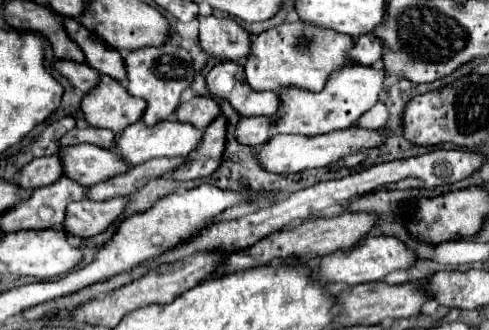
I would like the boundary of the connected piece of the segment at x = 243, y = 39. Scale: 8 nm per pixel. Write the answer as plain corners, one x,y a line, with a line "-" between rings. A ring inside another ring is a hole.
202,16
198,20
200,20
200,46
204,52
216,58
236,62
248,58
252,34
246,32
234,18

